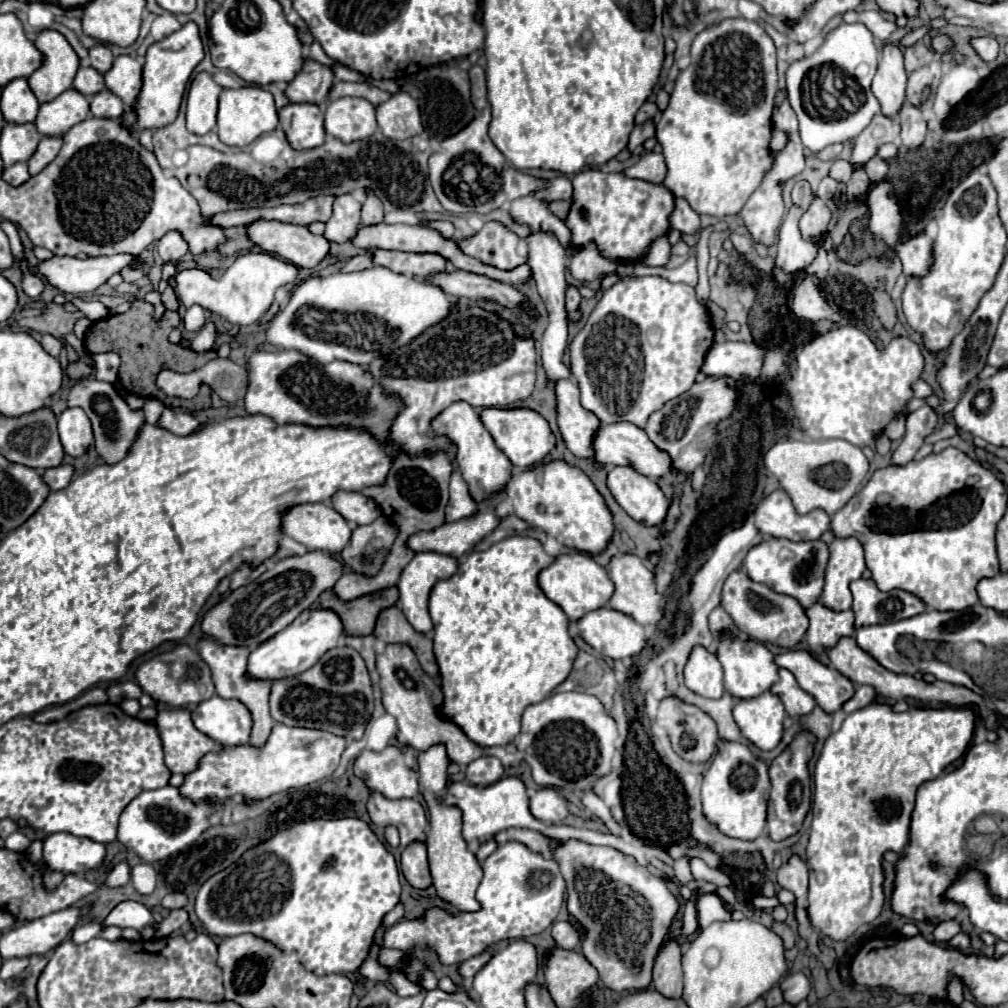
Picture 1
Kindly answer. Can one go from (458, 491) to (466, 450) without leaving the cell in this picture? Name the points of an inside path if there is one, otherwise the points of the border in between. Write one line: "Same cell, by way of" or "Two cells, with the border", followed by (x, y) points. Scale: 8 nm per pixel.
Two cells, with the border (455, 466), (469, 485), (471, 496), (482, 506)

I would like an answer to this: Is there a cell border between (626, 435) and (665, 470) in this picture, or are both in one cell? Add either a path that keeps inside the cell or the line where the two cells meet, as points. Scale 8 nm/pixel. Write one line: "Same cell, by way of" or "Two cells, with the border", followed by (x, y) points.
Same cell, by way of (631, 434)

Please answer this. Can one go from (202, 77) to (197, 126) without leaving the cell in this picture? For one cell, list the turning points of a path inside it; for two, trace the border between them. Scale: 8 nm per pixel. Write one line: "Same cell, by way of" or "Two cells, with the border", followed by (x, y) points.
Same cell, by way of (196, 115)

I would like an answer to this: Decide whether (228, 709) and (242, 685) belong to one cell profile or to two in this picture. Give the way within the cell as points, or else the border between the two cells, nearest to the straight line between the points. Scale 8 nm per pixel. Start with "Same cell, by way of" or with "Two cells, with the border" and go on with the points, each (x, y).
Two cells, with the border (216, 693), (219, 696), (221, 696), (221, 698), (239, 700), (239, 702), (242, 702), (247, 707), (247, 710), (251, 713), (252, 718), (250, 743)

